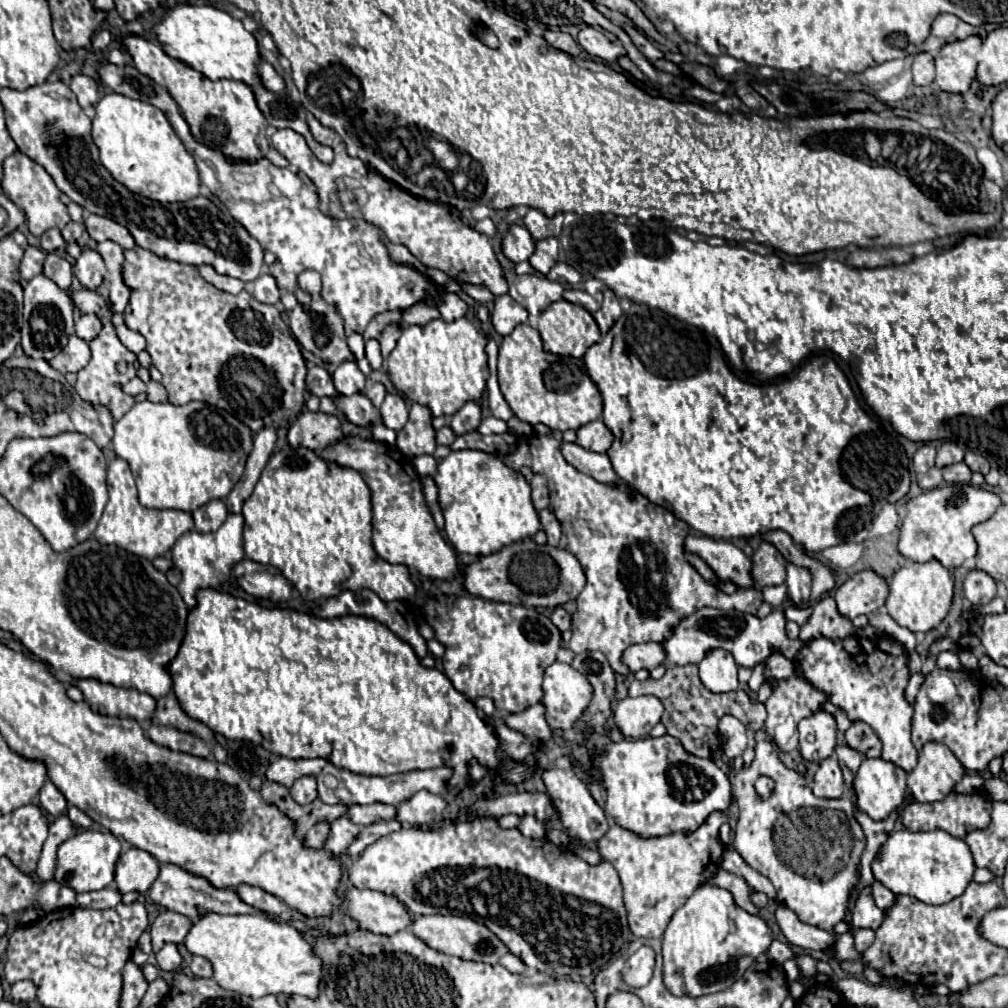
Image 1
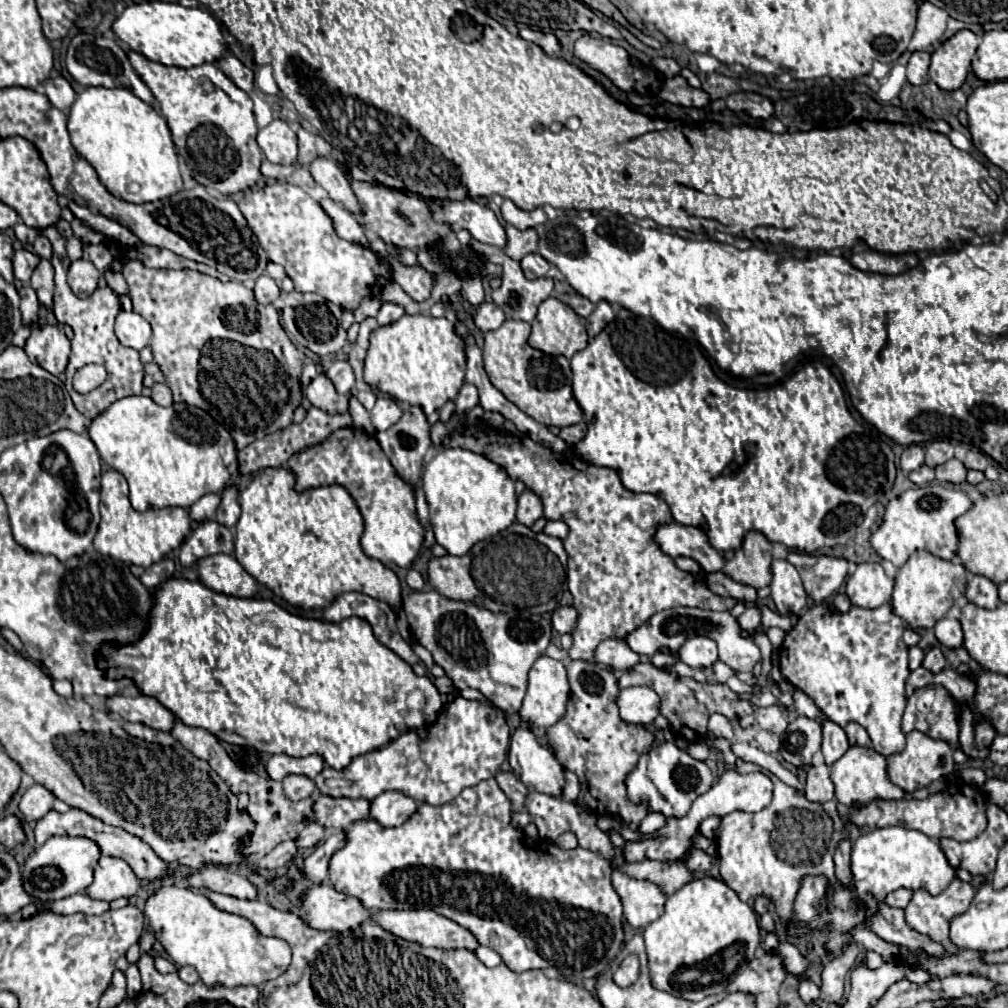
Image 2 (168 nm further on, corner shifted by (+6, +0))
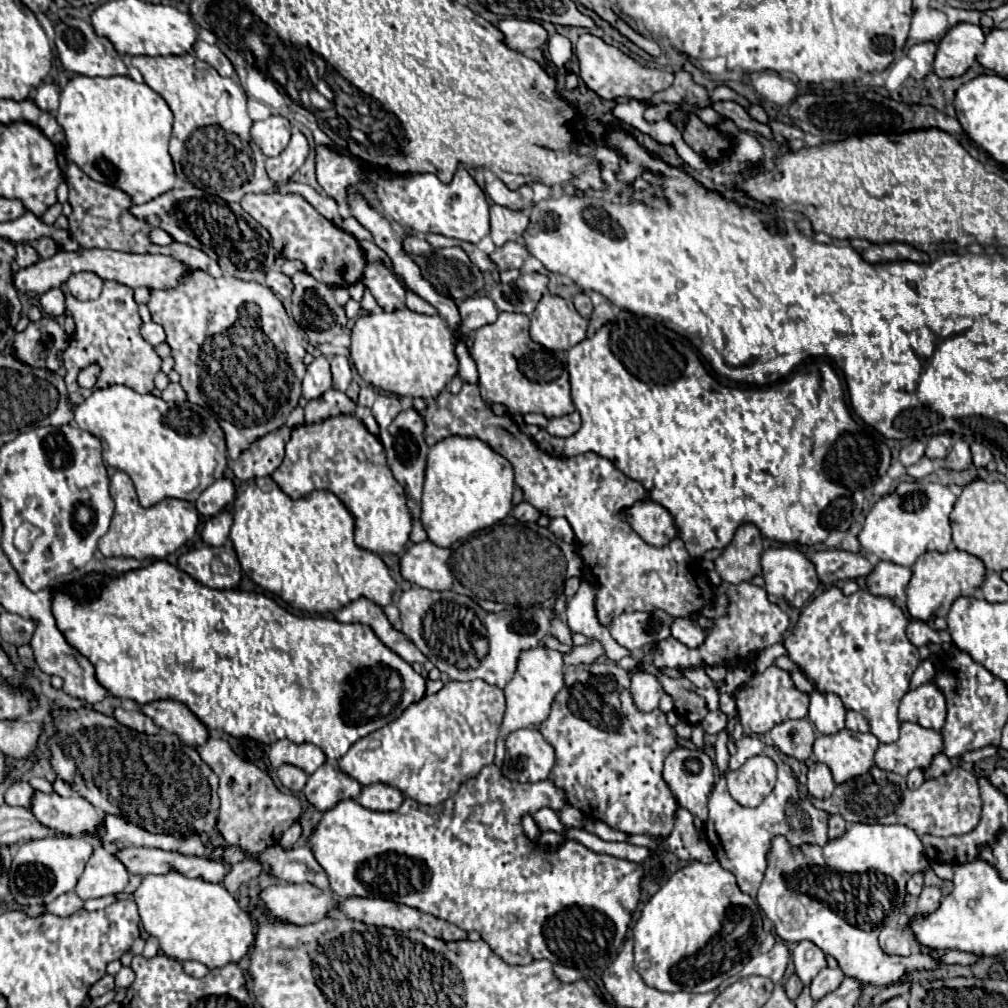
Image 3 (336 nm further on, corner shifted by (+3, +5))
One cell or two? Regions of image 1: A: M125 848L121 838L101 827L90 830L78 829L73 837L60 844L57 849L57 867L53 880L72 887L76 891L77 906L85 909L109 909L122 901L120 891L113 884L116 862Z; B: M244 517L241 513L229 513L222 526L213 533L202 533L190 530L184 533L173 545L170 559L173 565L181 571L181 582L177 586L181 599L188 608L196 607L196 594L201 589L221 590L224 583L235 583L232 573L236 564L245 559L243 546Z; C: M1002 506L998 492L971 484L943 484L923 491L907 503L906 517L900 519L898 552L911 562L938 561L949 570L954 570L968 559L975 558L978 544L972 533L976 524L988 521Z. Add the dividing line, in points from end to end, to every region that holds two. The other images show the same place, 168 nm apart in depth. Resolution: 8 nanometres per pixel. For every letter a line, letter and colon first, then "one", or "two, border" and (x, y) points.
A: two, border (113, 885), (95, 890), (77, 894)
B: one
C: one

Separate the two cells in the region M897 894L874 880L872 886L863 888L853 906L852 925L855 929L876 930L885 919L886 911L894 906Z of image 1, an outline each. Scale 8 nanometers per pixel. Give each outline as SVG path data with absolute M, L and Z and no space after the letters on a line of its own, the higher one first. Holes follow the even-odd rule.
M874 880L872 886L869 886L869 891L871 892L874 904L876 904L879 909L887 911L889 908L894 906L897 894L892 893L890 889L884 887L884 885L877 882L877 880Z
M869 886L863 888L853 906L852 925L855 929L870 928L876 930L885 919L886 911L879 909L872 900Z

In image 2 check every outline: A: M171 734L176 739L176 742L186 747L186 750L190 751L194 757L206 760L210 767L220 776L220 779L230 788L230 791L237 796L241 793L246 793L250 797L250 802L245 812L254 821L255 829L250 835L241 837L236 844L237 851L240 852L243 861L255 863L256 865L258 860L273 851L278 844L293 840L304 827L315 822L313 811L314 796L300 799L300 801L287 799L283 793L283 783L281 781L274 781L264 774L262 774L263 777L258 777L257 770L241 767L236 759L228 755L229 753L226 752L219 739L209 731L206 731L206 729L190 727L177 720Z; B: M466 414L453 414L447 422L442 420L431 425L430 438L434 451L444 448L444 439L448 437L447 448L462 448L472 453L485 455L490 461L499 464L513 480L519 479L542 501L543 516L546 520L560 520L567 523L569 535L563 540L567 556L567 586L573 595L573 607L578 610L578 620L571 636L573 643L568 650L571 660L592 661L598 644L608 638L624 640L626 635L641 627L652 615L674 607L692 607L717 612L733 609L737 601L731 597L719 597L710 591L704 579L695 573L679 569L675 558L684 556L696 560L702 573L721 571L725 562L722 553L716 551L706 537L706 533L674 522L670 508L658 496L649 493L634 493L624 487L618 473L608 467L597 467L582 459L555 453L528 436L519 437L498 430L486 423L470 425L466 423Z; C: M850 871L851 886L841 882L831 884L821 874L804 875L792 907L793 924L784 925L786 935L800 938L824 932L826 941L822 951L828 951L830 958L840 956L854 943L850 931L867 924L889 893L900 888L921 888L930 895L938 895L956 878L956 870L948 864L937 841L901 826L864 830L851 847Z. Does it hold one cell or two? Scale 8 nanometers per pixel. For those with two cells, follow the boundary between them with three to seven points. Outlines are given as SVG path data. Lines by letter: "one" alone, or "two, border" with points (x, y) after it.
A: one
B: two, border (673, 522), (660, 524), (653, 534), (653, 540), (663, 552), (674, 559)
C: one

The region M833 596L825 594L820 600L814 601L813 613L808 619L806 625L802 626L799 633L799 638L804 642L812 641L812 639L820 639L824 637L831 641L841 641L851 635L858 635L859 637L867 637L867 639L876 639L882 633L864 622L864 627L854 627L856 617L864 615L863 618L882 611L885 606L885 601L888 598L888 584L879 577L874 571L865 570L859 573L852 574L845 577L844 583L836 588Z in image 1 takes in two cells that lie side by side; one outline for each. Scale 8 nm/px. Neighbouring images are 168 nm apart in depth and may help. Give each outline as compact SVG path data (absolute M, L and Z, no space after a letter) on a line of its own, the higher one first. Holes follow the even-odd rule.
M865 570L849 577L846 576L844 583L835 589L833 594L838 613L846 619L856 621L858 615L864 615L863 618L867 618L884 609L885 601L888 598L888 584L874 571Z
M825 594L820 600L814 601L813 613L806 625L802 626L799 638L804 642L824 637L831 641L841 641L851 635L876 639L882 633L864 622L864 627L854 627L855 621L846 619L838 613L837 605L833 596Z

